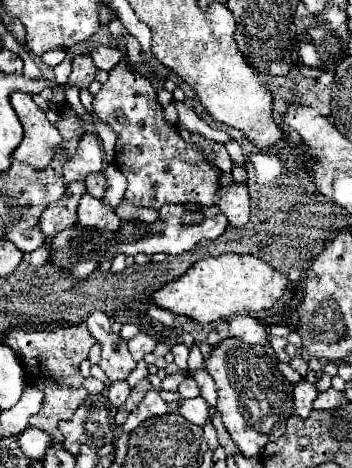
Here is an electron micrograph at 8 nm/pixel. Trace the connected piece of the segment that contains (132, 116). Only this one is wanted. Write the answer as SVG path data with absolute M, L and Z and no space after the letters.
M116 64L108 74L110 78L94 96L92 106L94 114L116 132L116 166L128 180L124 200L156 212L164 204L214 206L220 172L196 146L182 140L174 124L166 122L152 82L128 64Z

